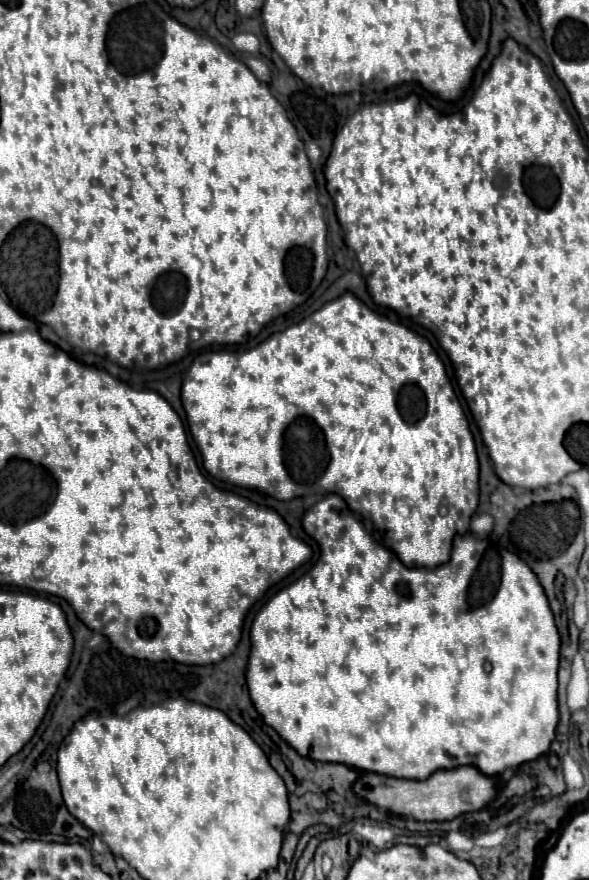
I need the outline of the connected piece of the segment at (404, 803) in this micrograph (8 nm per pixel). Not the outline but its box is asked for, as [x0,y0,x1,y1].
[352,767,496,821]

